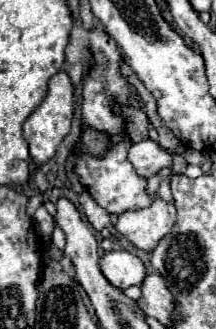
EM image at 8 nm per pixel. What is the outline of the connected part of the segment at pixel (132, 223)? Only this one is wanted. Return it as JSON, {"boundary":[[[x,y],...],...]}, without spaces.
{"boundary":[[[157,198],[153,206],[137,212],[123,212],[115,224],[117,232],[127,238],[135,248],[151,252],[157,242],[167,236],[177,220],[173,204]]]}

